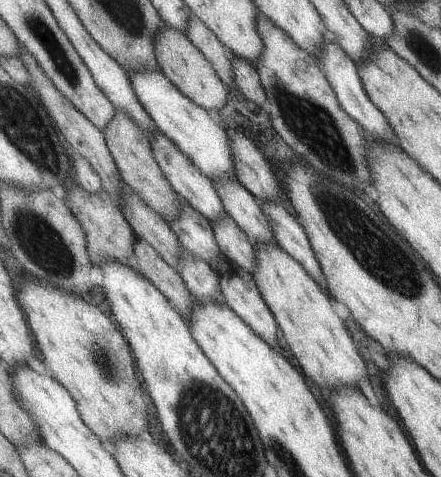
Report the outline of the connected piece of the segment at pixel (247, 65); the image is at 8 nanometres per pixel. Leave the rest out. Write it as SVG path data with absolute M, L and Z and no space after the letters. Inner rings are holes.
M235 56L231 62L231 71L238 90L252 102L265 106L267 94L264 92L255 65L242 57Z

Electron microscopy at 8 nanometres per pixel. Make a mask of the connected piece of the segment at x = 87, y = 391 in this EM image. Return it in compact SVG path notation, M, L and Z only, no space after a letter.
M41 282L25 284L16 292L29 329L38 350L39 358L50 368L56 379L74 399L82 422L108 447L118 435L138 437L146 429L146 398L143 383L136 375L135 358L124 335L114 322L95 303L79 295L73 295L57 286Z

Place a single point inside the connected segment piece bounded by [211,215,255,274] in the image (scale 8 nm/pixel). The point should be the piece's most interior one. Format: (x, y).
(232, 240)

